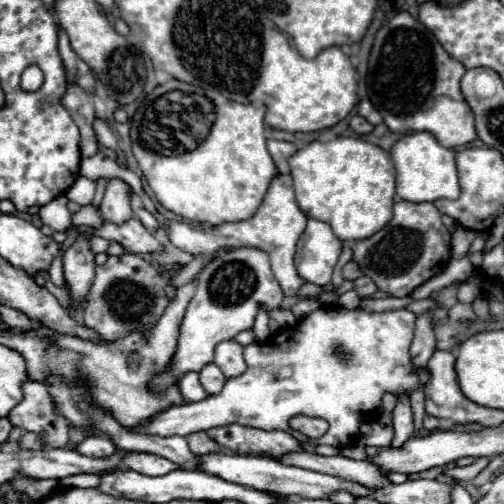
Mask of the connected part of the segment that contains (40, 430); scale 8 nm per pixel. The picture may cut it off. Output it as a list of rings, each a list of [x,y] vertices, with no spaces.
[[[27,380],[23,402],[9,412],[9,422],[25,432],[35,432],[47,448],[69,446],[69,424],[55,412],[55,404],[41,382]]]

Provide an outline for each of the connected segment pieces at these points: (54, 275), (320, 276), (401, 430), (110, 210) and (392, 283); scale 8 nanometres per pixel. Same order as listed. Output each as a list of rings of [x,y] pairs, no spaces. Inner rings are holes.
[[[53,260],[51,268],[49,268],[49,278],[55,286],[67,286],[65,284],[65,276],[63,276],[63,266],[61,266],[61,260]]]
[[[311,218],[297,246],[295,264],[299,276],[311,284],[327,286],[341,250],[343,244],[333,234],[331,226]]]
[[[399,396],[399,402],[393,410],[393,426],[395,426],[395,438],[391,446],[401,448],[413,436],[413,412],[407,396]]]
[[[109,178],[103,202],[99,206],[105,220],[125,222],[133,216],[131,212],[131,186],[121,178]]]
[[[399,200],[393,206],[393,220],[385,228],[381,228],[377,234],[373,234],[371,238],[365,238],[355,244],[353,260],[359,262],[365,276],[373,278],[373,282],[377,284],[379,290],[383,290],[391,296],[409,296],[417,286],[421,286],[423,282],[427,282],[429,278],[433,278],[445,270],[445,266],[451,260],[451,234],[443,226],[441,214],[435,208],[435,204],[431,204],[431,202],[417,204],[417,202]]]

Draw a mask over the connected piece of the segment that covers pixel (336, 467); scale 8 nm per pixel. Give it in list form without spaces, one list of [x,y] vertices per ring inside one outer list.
[[[301,452],[301,454],[285,454],[285,458],[281,458],[279,462],[315,470],[315,472],[323,472],[323,474],[331,474],[341,480],[361,484],[369,490],[391,486],[387,474],[369,460],[357,462],[357,460],[351,460],[345,456],[319,456],[319,454]]]

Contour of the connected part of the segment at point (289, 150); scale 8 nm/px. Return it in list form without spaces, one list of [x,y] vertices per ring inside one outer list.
[[[267,140],[267,150],[279,170],[279,174],[289,174],[289,158],[297,152],[297,144],[281,142],[281,140]]]

